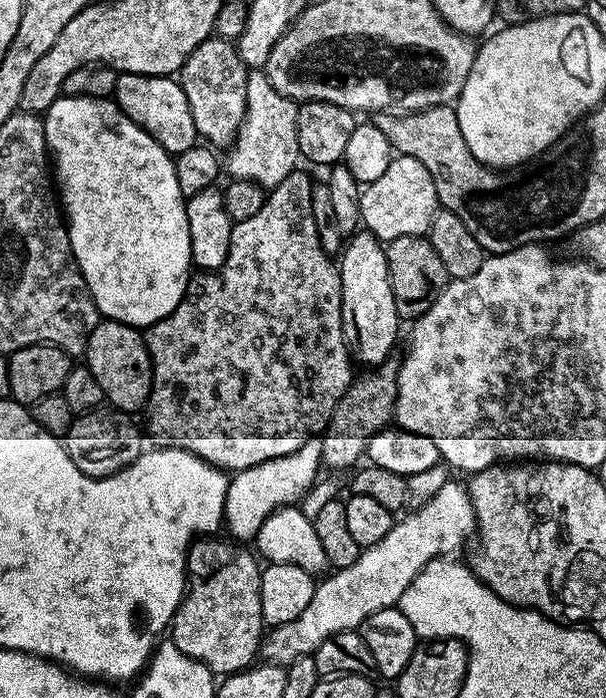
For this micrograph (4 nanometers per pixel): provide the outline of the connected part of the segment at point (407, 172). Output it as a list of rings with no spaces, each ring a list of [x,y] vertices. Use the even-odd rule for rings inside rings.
[[[397,155],[386,166],[382,178],[363,185],[360,194],[360,219],[363,227],[377,240],[387,242],[403,236],[424,236],[434,214],[440,208],[440,199],[434,190],[434,178],[418,158]]]

